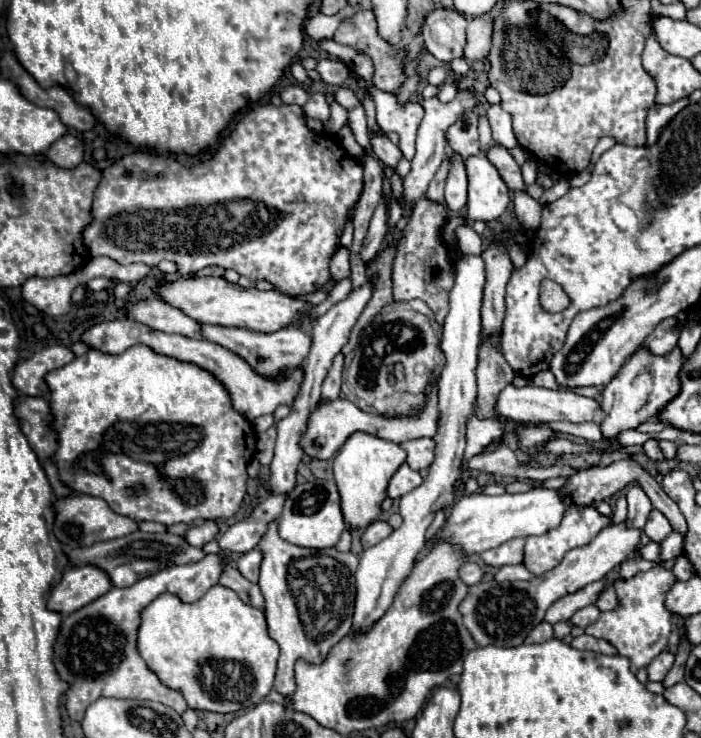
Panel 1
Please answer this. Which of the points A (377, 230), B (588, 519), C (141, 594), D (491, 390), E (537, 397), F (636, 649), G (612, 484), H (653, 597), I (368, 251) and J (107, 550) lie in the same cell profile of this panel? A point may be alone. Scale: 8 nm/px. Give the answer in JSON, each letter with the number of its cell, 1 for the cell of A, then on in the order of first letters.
{"A":1,"B":2,"C":3,"D":4,"E":5,"F":6,"G":7,"H":6,"I":1,"J":8}

